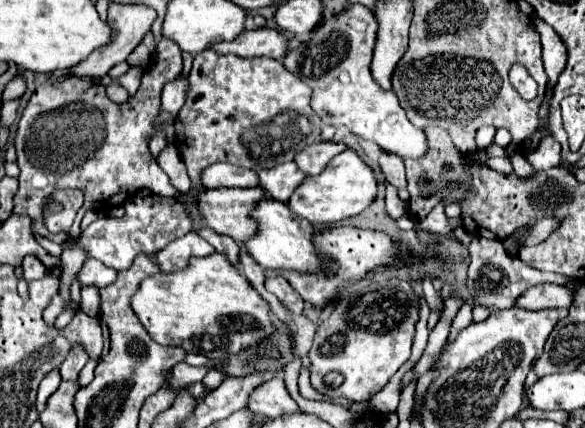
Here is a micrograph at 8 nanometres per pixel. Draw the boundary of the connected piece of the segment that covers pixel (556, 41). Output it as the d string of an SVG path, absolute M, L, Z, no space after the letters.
M534 17L536 31L542 37L542 51L544 51L544 69L548 75L548 87L552 89L558 81L558 75L566 67L566 47L562 39L556 35L556 31L546 25L540 17Z

